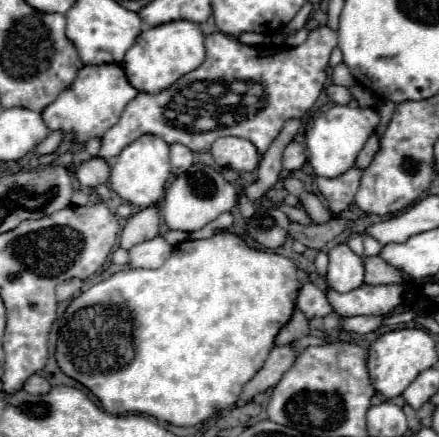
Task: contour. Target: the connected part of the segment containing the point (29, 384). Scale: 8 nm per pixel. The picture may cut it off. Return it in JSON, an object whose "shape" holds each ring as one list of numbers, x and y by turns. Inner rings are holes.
{"shape":[[32,375,28,381,26,381,26,385,24,385,24,391,28,391,28,393,32,393,32,395,42,395,42,393,48,393,48,389,50,389,50,383,42,377,42,375]]}

